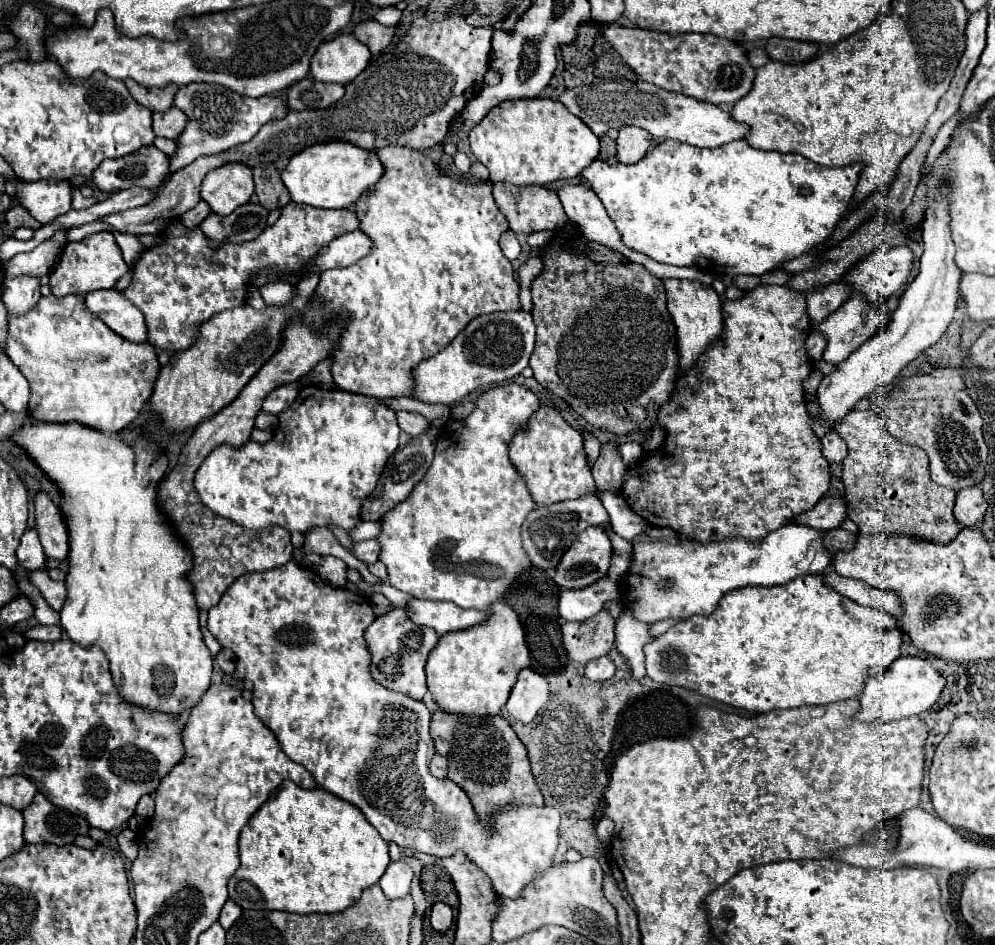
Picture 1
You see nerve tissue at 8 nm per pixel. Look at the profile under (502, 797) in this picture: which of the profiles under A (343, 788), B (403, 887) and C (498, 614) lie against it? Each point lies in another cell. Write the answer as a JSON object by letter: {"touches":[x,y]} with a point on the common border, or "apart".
{"A":{"touches":[468,797]},"B":"apart","C":{"touches":[467,714]}}

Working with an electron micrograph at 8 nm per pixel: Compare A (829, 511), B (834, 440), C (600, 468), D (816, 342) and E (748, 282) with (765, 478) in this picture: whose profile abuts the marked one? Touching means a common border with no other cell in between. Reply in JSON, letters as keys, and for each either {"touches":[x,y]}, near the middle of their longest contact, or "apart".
{"A":{"touches":[809,509]},"B":{"touches":[822,452]},"C":{"touches":[622,479]},"D":{"touches":[806,348]},"E":{"touches":[752,288]}}

